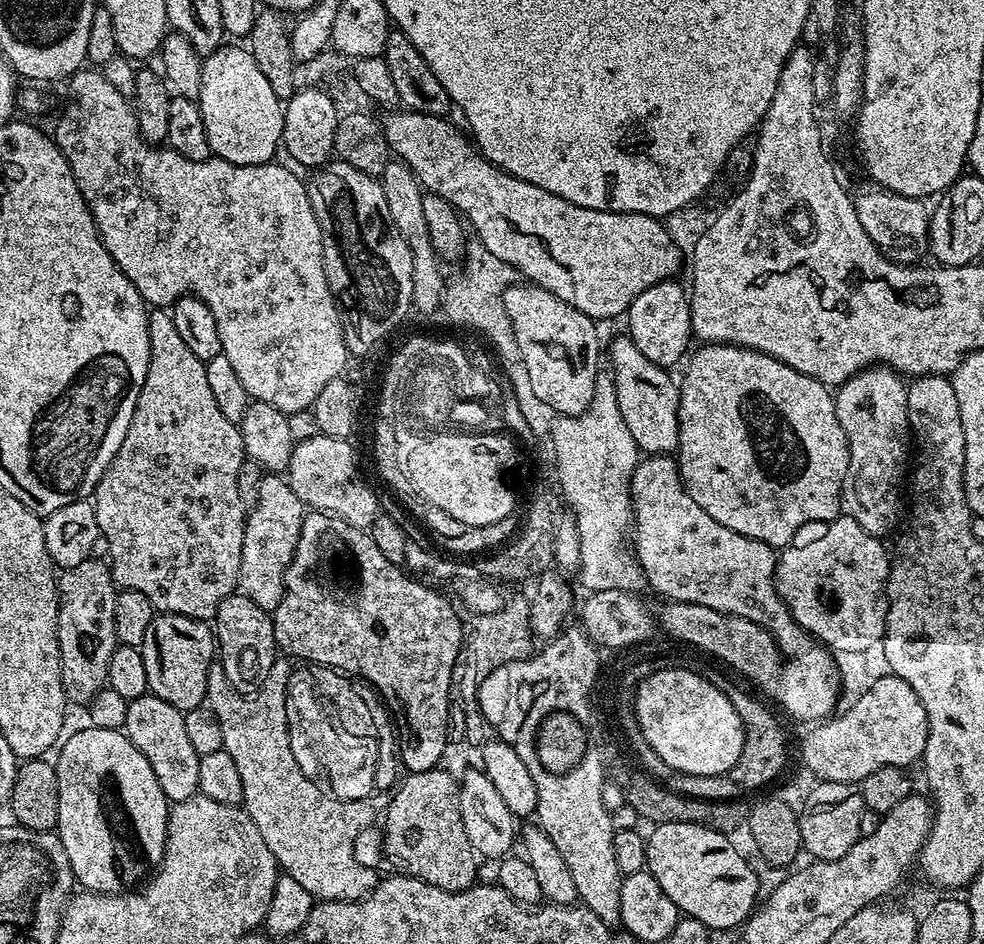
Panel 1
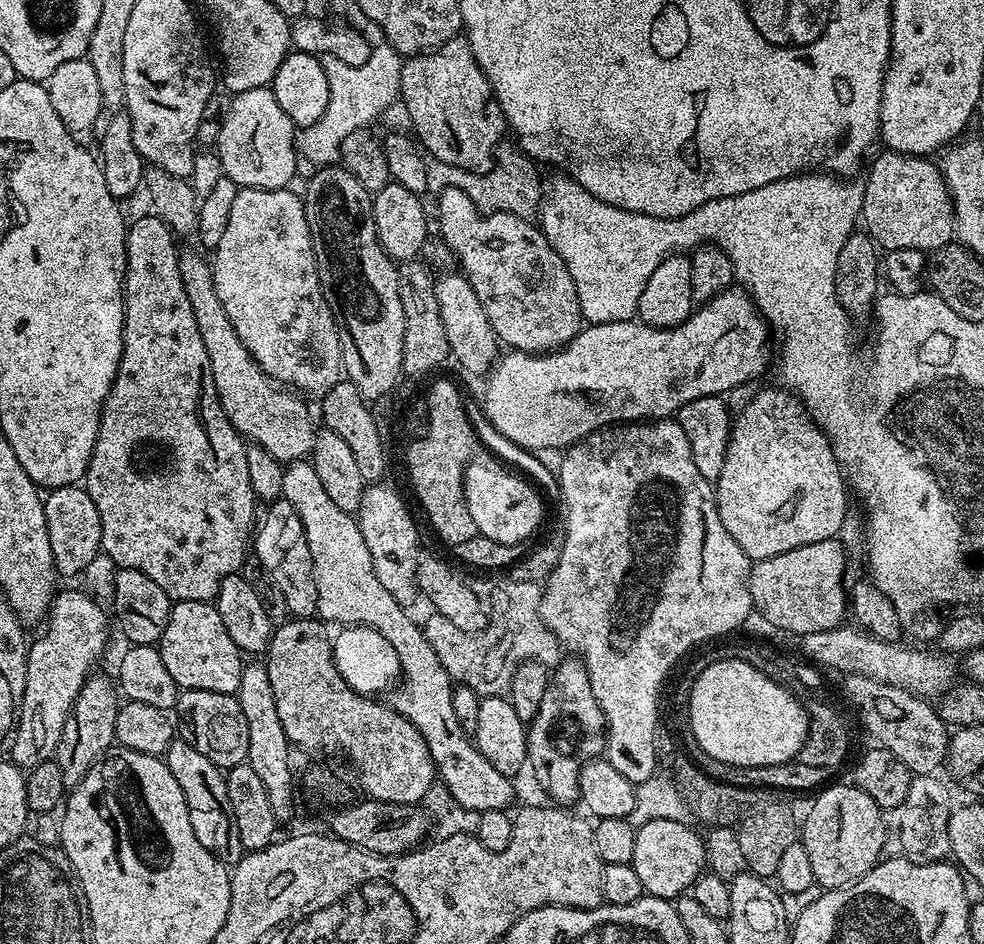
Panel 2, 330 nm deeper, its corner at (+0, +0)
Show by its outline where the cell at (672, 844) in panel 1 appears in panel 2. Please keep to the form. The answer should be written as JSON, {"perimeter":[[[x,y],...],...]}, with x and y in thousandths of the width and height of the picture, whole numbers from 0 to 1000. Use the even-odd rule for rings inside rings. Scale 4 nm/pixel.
{"perimeter":[[[666,869],[647,876],[641,915],[658,948],[686,954],[688,949],[696,948],[716,923],[716,887],[697,874],[695,869]]]}

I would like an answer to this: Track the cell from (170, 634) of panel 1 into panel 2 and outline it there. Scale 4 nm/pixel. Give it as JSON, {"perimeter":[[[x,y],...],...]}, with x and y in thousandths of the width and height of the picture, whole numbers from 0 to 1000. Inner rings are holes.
{"perimeter":[[[209,636],[178,637],[169,659],[169,667],[163,673],[161,685],[165,701],[169,701],[169,710],[173,710],[173,718],[177,718],[180,730],[217,731],[217,735],[239,735],[242,722],[246,722],[249,700],[244,686],[238,684],[238,676],[234,676],[230,663],[226,663],[226,650],[222,650],[218,639]]]}

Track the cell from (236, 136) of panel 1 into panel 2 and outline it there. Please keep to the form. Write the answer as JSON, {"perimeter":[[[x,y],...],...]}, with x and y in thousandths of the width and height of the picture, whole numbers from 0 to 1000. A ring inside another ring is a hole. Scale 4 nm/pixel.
{"perimeter":[[[275,92],[250,95],[235,103],[230,125],[224,129],[222,150],[217,158],[223,165],[228,185],[232,186],[244,199],[293,199],[297,185],[301,182],[303,162],[299,151],[299,132],[291,125],[291,117],[283,112],[283,104],[278,104]]]}

